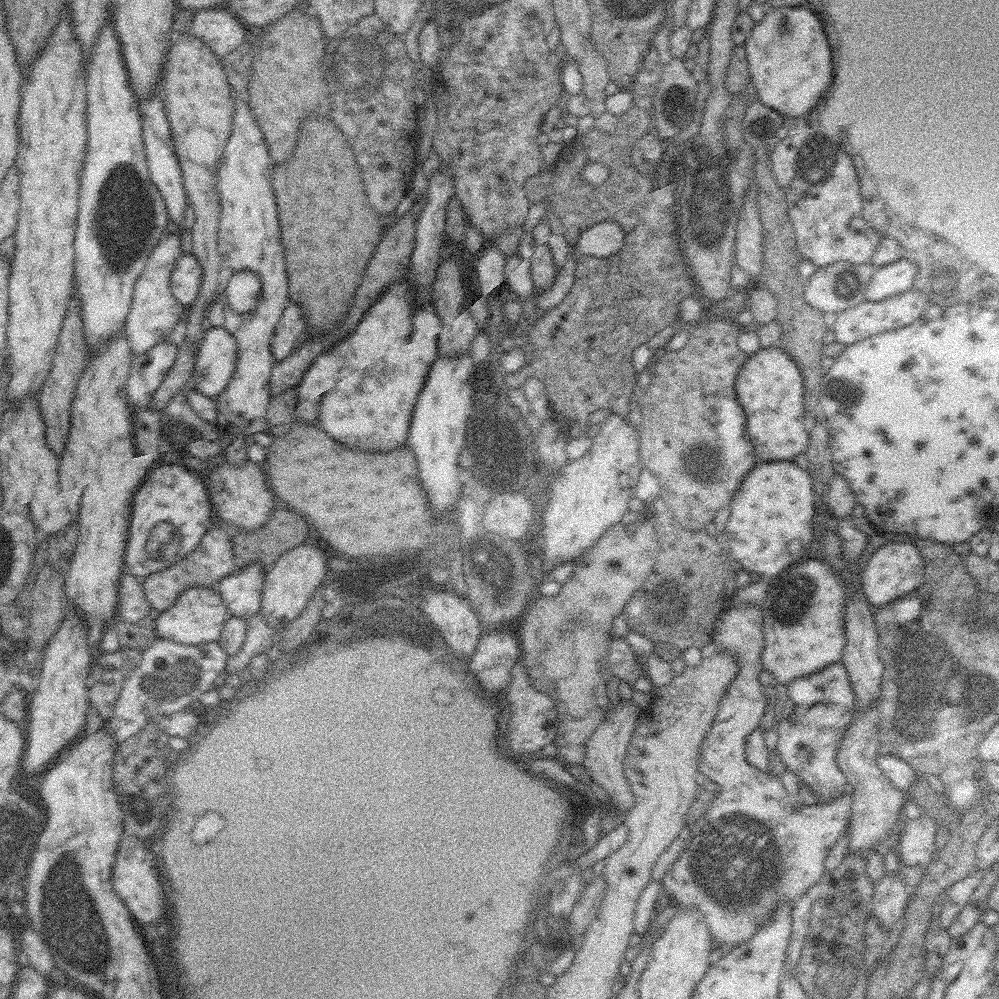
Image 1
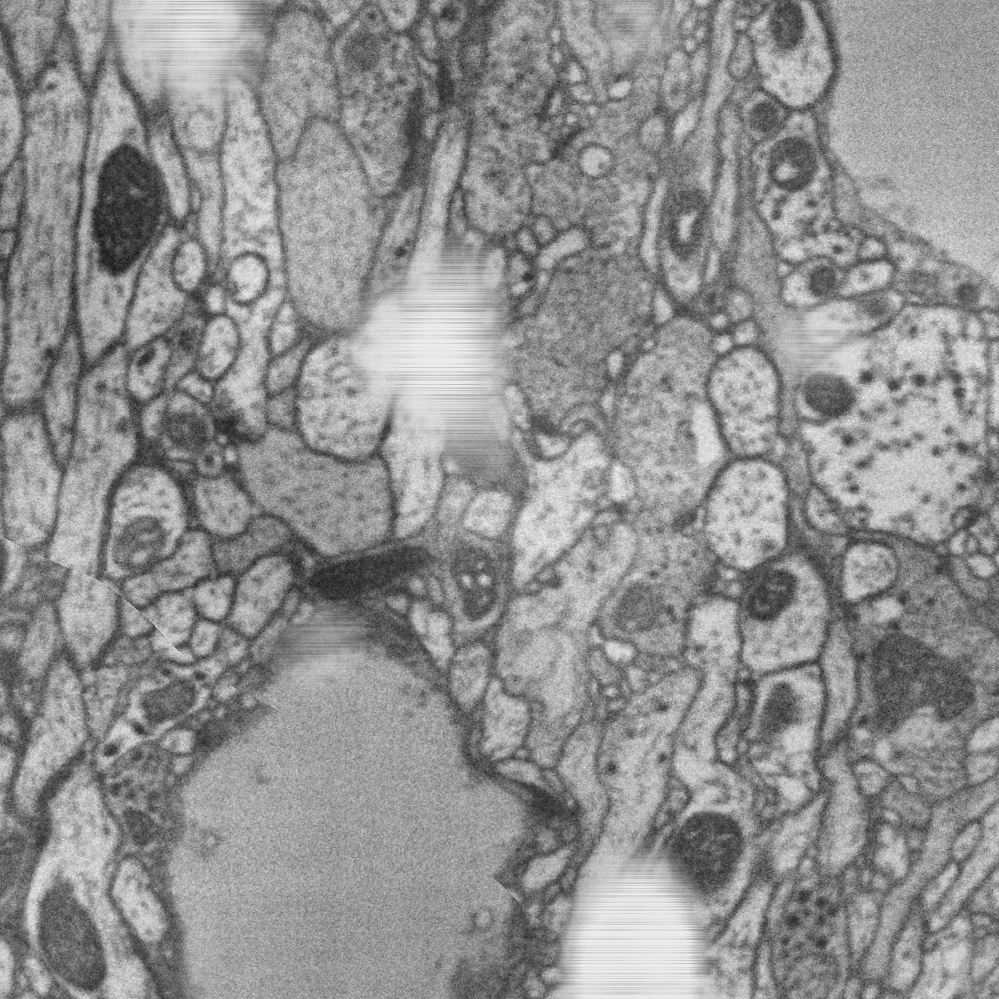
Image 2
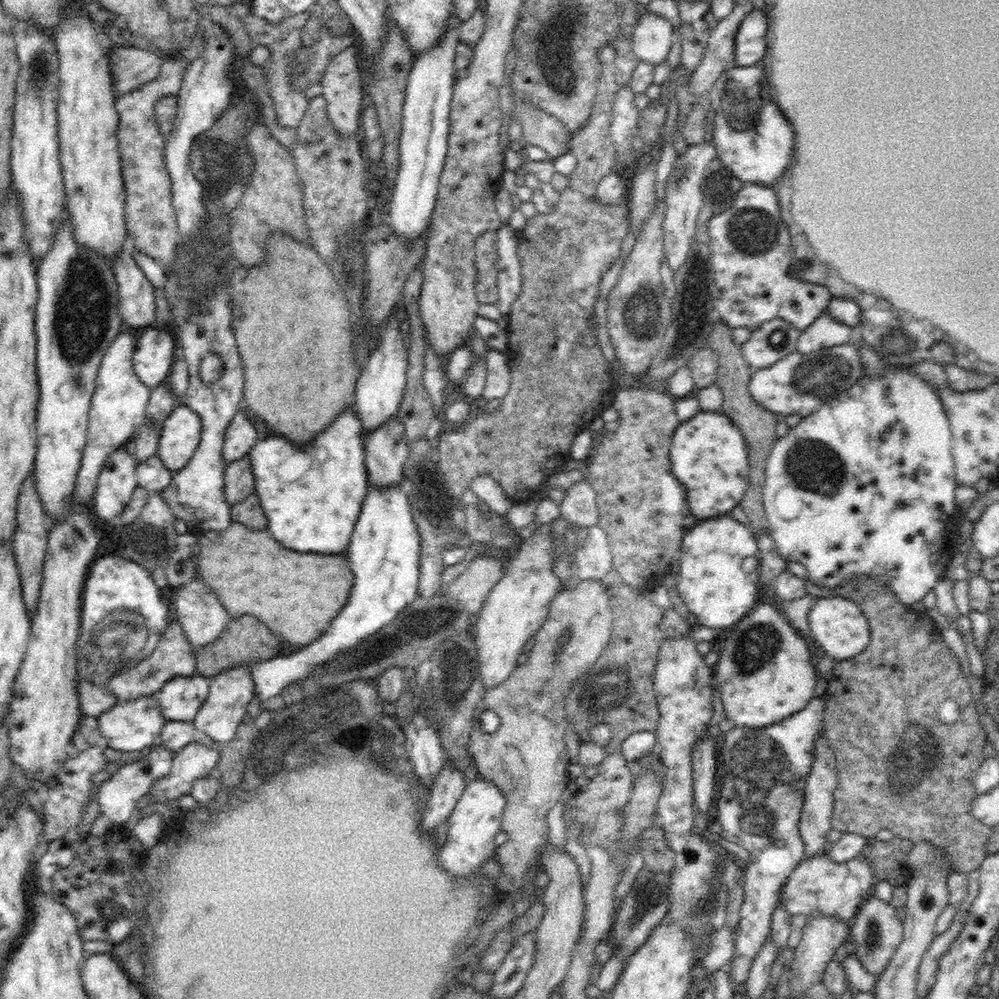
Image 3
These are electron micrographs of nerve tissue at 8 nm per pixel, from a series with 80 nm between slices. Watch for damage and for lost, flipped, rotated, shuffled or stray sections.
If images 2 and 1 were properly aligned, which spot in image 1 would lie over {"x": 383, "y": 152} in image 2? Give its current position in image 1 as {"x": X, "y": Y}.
{"x": 381, "y": 166}

